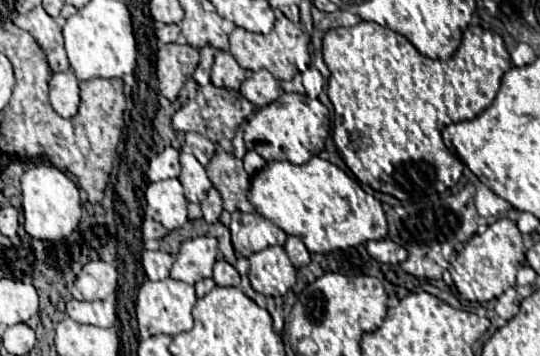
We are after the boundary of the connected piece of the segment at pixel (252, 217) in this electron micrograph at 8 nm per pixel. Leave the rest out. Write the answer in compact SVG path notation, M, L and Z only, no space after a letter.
M233 212L229 229L235 252L243 256L251 256L267 246L283 246L287 238L287 234L279 226L257 212Z

